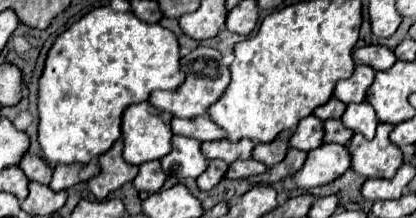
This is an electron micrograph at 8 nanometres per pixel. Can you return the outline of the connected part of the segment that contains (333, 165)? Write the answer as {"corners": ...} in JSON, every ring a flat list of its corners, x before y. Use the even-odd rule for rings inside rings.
{"corners":[[322,144,308,152,308,160,300,172,292,178,298,188,310,190,316,186,324,186,338,176,342,176,350,168,350,152,342,144]]}

